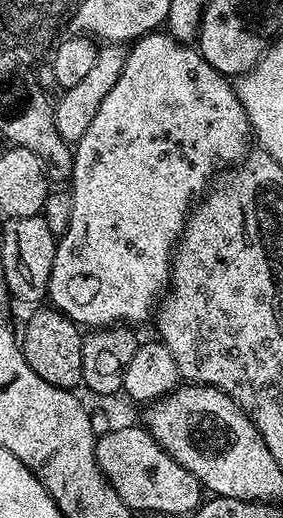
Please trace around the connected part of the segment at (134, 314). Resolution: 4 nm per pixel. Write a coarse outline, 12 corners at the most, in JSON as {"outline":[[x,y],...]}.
{"outline":[[132,41],[73,148],[48,303],[138,326],[220,164],[230,77]]}

